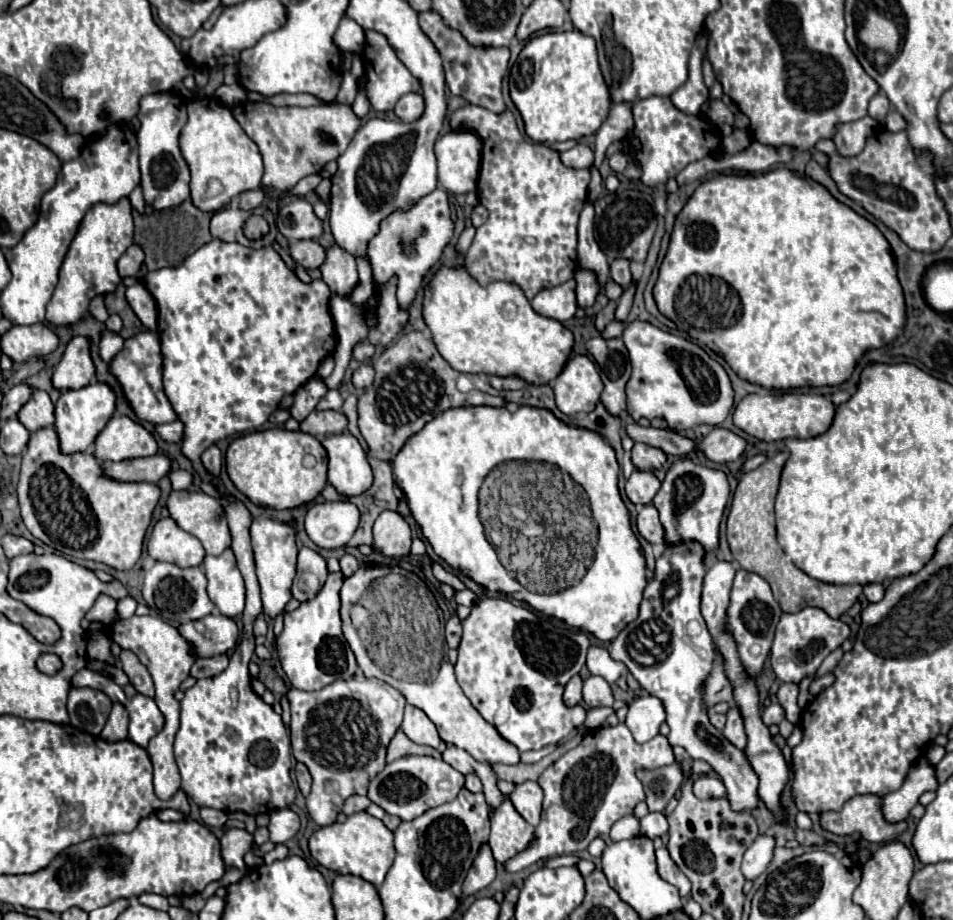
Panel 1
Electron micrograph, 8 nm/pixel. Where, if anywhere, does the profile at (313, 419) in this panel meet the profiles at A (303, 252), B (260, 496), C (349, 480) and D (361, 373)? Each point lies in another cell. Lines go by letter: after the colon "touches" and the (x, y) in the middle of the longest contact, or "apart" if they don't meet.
A: apart
B: touches (309, 433)
C: touches (332, 433)
D: apart

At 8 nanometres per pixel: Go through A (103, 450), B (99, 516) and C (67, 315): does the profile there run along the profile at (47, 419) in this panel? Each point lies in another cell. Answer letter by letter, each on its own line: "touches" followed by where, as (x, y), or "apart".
A: apart
B: touches (41, 428)
C: apart

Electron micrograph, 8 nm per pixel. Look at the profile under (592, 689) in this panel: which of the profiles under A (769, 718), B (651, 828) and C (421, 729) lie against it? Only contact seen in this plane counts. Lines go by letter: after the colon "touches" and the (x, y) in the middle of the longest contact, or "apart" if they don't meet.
A: apart
B: apart
C: apart

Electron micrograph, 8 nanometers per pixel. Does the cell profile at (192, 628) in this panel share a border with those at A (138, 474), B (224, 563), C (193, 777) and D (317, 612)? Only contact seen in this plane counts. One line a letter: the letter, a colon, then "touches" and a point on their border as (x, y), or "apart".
A: apart
B: touches (224, 615)
C: touches (235, 647)
D: apart

